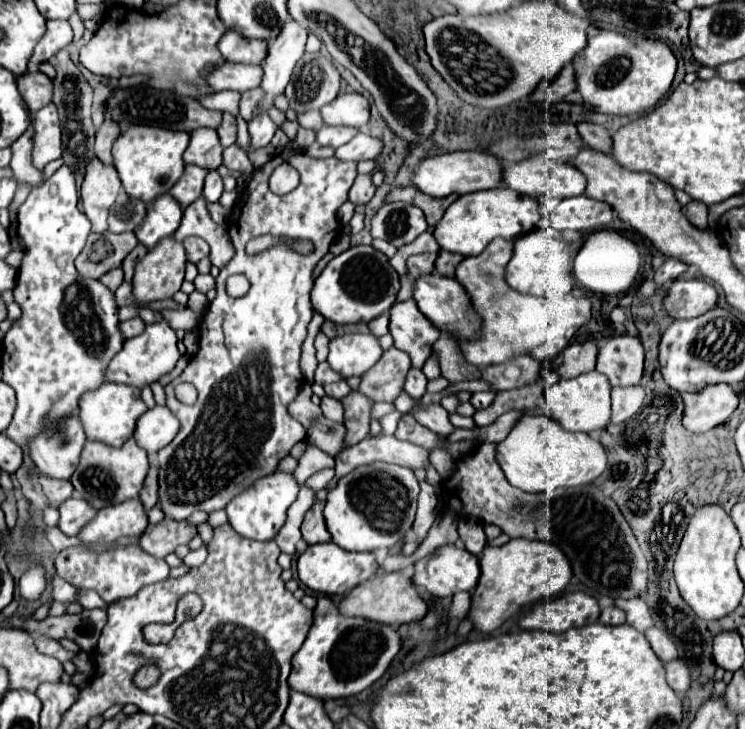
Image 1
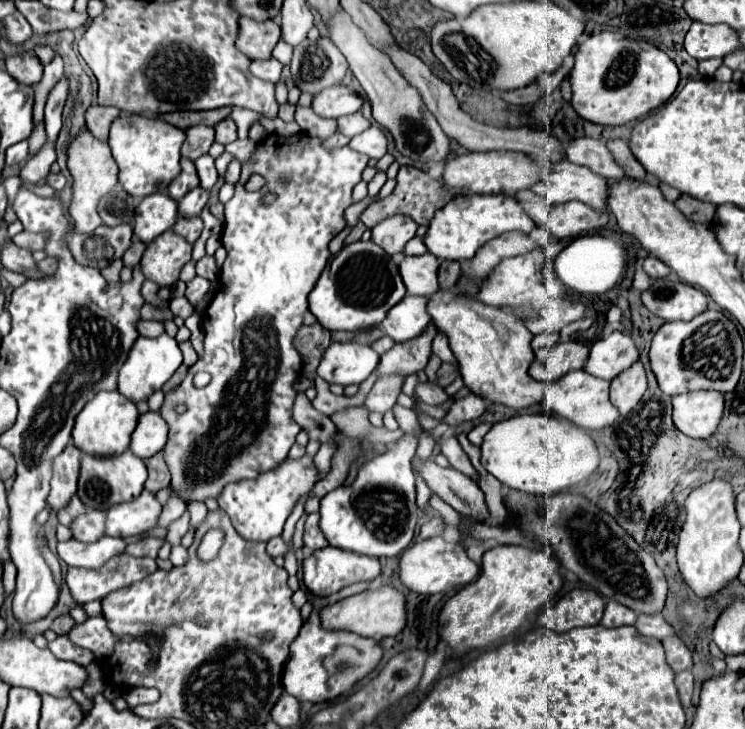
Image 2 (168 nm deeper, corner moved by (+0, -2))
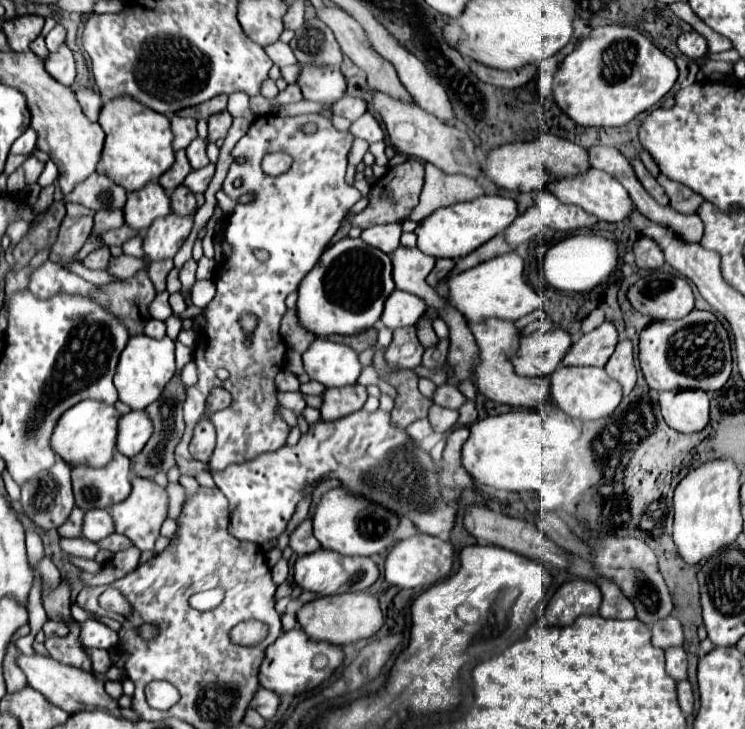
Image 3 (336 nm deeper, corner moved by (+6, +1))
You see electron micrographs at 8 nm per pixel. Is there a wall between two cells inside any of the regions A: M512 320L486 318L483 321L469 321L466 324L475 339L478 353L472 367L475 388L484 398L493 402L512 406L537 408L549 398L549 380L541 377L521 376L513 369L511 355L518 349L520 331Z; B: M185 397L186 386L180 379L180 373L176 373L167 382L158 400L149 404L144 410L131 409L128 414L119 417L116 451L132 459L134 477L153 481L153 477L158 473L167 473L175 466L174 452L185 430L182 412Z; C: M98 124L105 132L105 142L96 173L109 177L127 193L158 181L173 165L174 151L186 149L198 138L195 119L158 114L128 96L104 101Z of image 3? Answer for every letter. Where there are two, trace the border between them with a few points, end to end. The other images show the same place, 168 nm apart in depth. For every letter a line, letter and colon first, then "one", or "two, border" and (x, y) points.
A: one
B: two, border (144, 410), (153, 424), (153, 430), (146, 444), (131, 458)
C: two, border (170, 116), (169, 125), (173, 134), (171, 146), (174, 150)

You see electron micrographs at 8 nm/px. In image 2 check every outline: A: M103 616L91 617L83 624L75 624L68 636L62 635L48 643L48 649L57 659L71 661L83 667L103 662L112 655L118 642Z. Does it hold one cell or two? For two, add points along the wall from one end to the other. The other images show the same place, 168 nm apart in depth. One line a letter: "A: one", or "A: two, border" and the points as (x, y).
A: two, border (67, 637), (75, 644), (89, 650), (97, 661)

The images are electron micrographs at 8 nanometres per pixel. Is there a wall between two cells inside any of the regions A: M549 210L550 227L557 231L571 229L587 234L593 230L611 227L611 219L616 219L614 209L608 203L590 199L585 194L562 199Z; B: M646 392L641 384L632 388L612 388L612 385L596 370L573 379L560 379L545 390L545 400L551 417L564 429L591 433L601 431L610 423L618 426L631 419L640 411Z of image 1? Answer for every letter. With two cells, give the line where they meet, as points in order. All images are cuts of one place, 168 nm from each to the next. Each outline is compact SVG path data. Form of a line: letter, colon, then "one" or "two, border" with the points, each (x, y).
A: one
B: two, border (612, 388), (610, 390), (610, 422)

